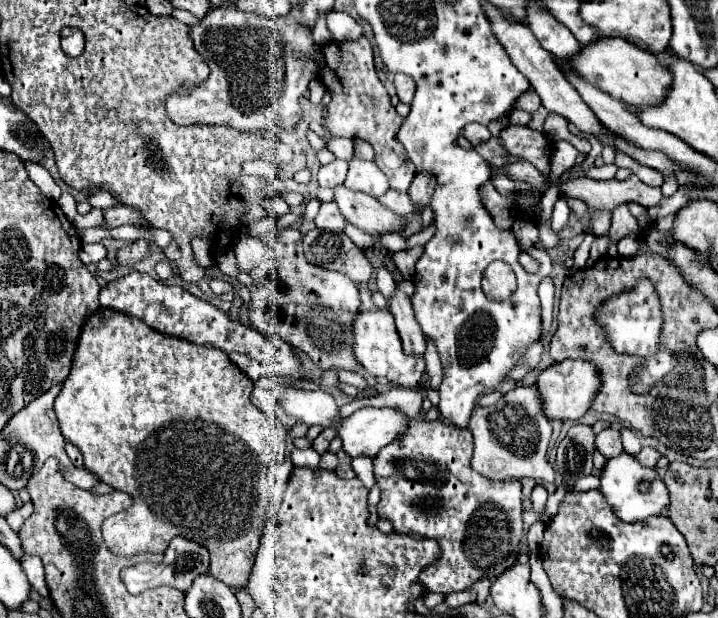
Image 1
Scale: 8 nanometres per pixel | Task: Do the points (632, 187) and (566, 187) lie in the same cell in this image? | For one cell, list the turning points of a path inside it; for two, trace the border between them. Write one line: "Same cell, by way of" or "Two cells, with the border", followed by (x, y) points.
Same cell, by way of (600, 188)

